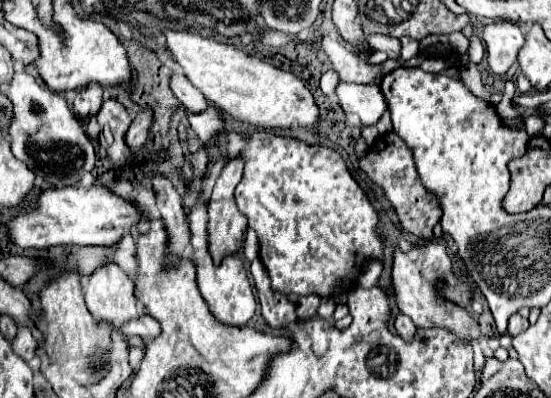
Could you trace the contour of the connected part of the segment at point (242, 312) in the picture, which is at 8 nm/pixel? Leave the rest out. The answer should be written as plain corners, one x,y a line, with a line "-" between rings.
189,131
187,153
189,153
189,165
193,167
193,177
191,177
191,185
187,189
187,195
183,197
183,205
187,205
191,209
189,223
191,223
191,245
195,249
195,261
197,261
197,285
199,285
199,291
201,291
203,299
207,301
207,305
209,305
209,309
217,321
221,321
223,325
241,327
241,325
247,325
247,321
255,313
255,297
253,297
243,261
239,257
225,257
223,263
219,267
215,267
209,253
207,253
207,229
205,229
207,227
207,211
205,211
205,199
199,197
197,187
201,183
201,175
205,173
205,165
209,159
207,159
207,153
199,145
193,131

